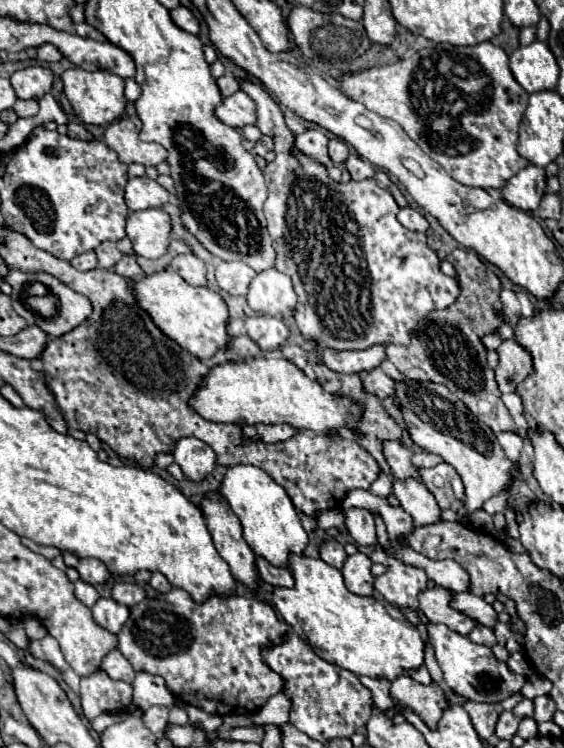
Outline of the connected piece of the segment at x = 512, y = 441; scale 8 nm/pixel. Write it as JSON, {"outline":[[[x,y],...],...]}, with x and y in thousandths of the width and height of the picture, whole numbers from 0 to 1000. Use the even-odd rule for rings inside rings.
{"outline":[[[887,578],[887,580],[879,580],[879,586],[883,586],[887,596],[894,599],[897,610],[918,623],[918,610],[922,610],[922,604],[926,604],[929,588],[926,588],[915,578]]]}

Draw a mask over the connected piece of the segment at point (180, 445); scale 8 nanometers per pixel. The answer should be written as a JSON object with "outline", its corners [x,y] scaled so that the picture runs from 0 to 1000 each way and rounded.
{"outline":[[[319,586],[312,591],[312,599],[305,604],[309,618],[319,620],[330,639],[340,644],[358,644],[383,623],[383,607],[379,602],[351,588],[351,586]]]}

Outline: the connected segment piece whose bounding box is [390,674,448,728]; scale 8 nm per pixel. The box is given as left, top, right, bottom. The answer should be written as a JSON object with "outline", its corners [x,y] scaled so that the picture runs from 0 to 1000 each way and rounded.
{"outline":[[[720,901],[695,912],[691,930],[695,930],[695,936],[702,936],[702,941],[720,944],[723,949],[745,955],[748,963],[762,973],[773,973],[773,965],[780,963],[784,949],[794,944],[780,914],[770,912],[766,917],[748,917]]]}

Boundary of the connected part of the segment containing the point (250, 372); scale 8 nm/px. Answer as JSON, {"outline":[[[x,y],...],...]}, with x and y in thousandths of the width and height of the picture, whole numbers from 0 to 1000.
{"outline":[[[447,479],[433,484],[401,484],[394,489],[379,489],[372,500],[362,505],[348,529],[337,535],[337,543],[372,564],[415,564],[415,567],[511,567],[525,575],[553,575],[564,580],[596,580],[603,572],[631,564],[638,559],[638,548],[617,537],[617,532],[603,527],[578,524],[564,508],[546,505],[525,487],[507,479]]]}

